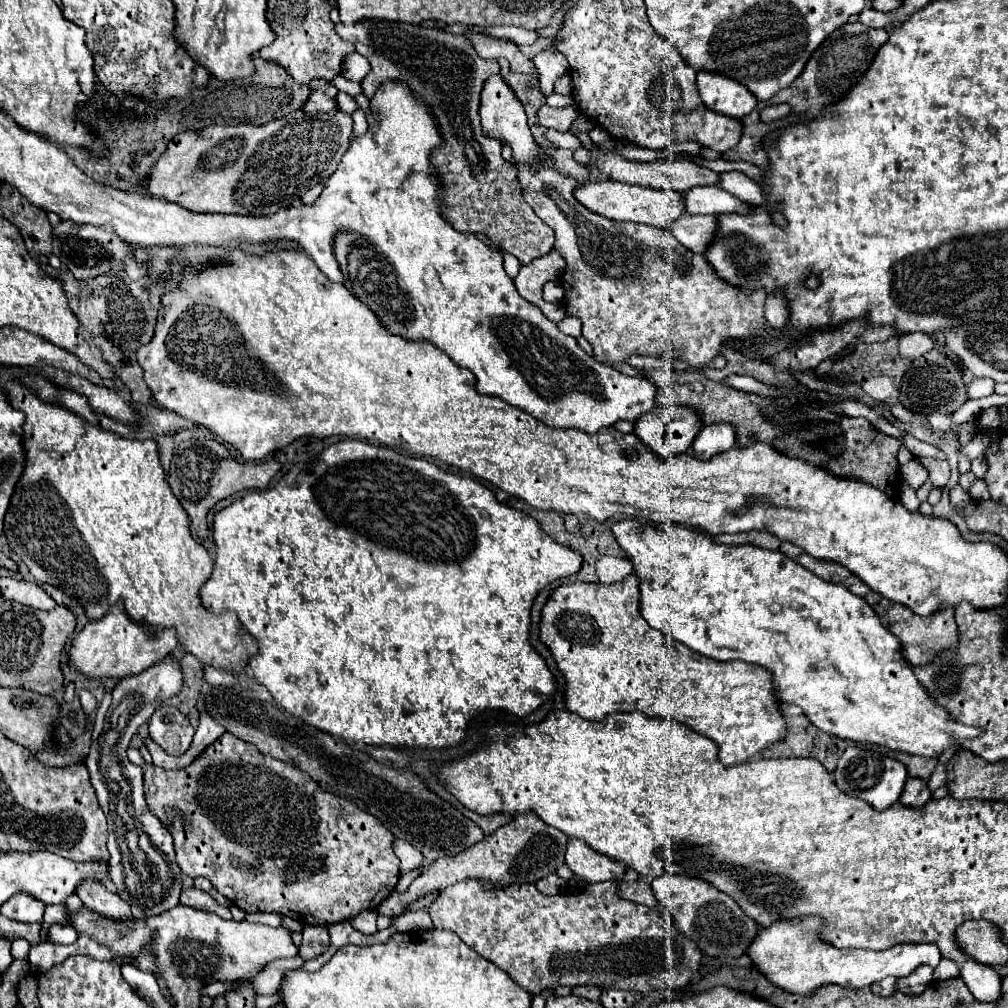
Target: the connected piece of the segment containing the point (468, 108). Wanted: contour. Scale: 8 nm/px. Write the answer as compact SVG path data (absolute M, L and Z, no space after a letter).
M365 19L357 25L335 25L337 35L353 43L357 53L369 59L371 73L363 81L363 91L367 97L375 97L377 89L387 81L399 81L409 87L413 97L429 107L435 115L443 145L433 149L431 165L435 167L439 185L441 185L441 215L451 223L453 229L461 233L485 233L499 249L515 255L521 265L529 265L533 259L549 253L553 249L553 229L541 221L531 205L521 197L521 185L517 181L515 165L507 163L501 157L501 143L483 135L479 121L479 93L487 77L499 73L497 61L487 61L477 55L473 43L463 35L445 33L441 29L425 29L419 25L405 25L385 19Z

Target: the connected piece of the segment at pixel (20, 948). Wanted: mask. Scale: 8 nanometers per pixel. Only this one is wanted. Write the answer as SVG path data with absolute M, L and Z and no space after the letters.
M13 941L11 943L11 955L13 955L13 959L23 959L23 961L27 961L27 957L29 957L29 943L27 941Z

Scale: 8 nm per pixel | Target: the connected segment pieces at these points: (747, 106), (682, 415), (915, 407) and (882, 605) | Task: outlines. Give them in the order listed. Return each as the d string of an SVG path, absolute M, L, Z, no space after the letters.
M697 73L697 87L699 87L701 99L705 101L707 109L713 109L715 113L721 113L721 115L727 115L727 117L733 117L733 119L743 119L759 103L753 97L753 93L749 93L741 83L729 81L727 77L717 77L715 73Z
M677 405L677 407L655 407L649 413L641 415L635 421L633 435L637 435L639 441L643 445L647 445L661 459L673 459L673 457L691 449L691 443L693 443L693 439L697 437L699 431L701 431L699 413L695 409L687 409L687 407Z
M933 349L925 353L921 359L915 359L909 371L903 377L899 401L905 409L911 409L913 413L927 413L927 411L957 411L967 401L967 387L963 383L963 375L945 353L939 349Z
M875 591L867 593L867 595L865 595L865 601L867 601L867 603L871 605L871 609L877 613L879 621L881 621L885 627L889 627L889 631L899 639L903 657L905 657L909 663L913 663L915 667L929 663L939 651L951 649L951 647L957 645L957 633L955 633L957 627L955 627L955 619L953 619L955 609L953 609L951 605L945 605L945 607L937 609L933 615L921 619L921 617L917 617L911 609L907 609L905 605L893 603L893 601L889 601L887 597L881 597L881 595L875 593Z

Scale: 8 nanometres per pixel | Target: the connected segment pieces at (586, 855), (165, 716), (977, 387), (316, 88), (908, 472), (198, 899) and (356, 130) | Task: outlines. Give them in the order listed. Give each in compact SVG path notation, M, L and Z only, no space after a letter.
M569 839L567 843L565 865L573 871L573 875L587 881L589 885L619 881L625 873L625 867L621 863L615 863L613 859L589 849L583 841L577 839Z
M161 705L149 719L149 737L159 743L169 755L181 755L189 749L195 729L189 719L169 705Z
M975 379L971 385L969 385L969 395L971 399L981 399L981 397L987 397L993 393L993 381L991 379Z
M311 81L309 87L311 87L311 97L303 107L305 113L311 113L311 115L317 115L317 113L335 115L335 113L339 113L337 87L333 87L331 83L325 83L325 81Z
M907 463L901 467L901 477L903 483L911 485L913 489L919 489L927 481L927 469L919 463Z
M194 887L182 889L180 903L196 909L211 911L226 920L233 919L227 907L219 905L208 893L197 890Z
M359 109L359 111L353 113L353 133L351 133L351 139L361 137L365 131L367 131L367 117L365 117L363 109Z

